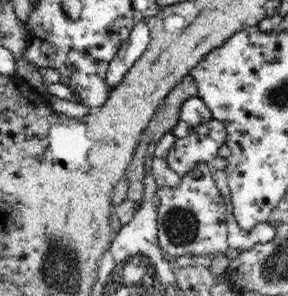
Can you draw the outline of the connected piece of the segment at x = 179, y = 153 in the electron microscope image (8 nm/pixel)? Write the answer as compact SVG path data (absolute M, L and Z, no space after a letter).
M212 119L191 127L183 138L177 138L166 156L166 163L179 174L185 175L196 168L200 161L212 165L218 158L218 148L226 142L227 134L223 122Z

